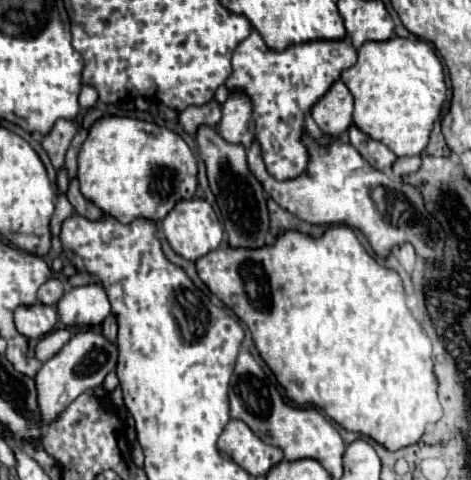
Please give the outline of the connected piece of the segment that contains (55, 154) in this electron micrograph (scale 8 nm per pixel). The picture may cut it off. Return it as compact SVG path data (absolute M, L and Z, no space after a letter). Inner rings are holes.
M57 120L55 128L41 142L43 148L45 148L45 152L51 158L53 168L57 172L61 168L65 168L65 154L67 154L67 148L69 148L75 132L77 132L77 128L75 128L73 122L69 122L69 120Z

